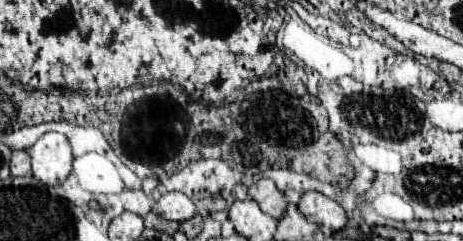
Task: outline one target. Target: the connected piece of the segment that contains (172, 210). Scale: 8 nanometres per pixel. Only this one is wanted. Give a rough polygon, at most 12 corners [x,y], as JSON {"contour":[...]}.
{"contour":[[178,191],[164,193],[156,213],[168,221],[186,221],[194,203]]}

